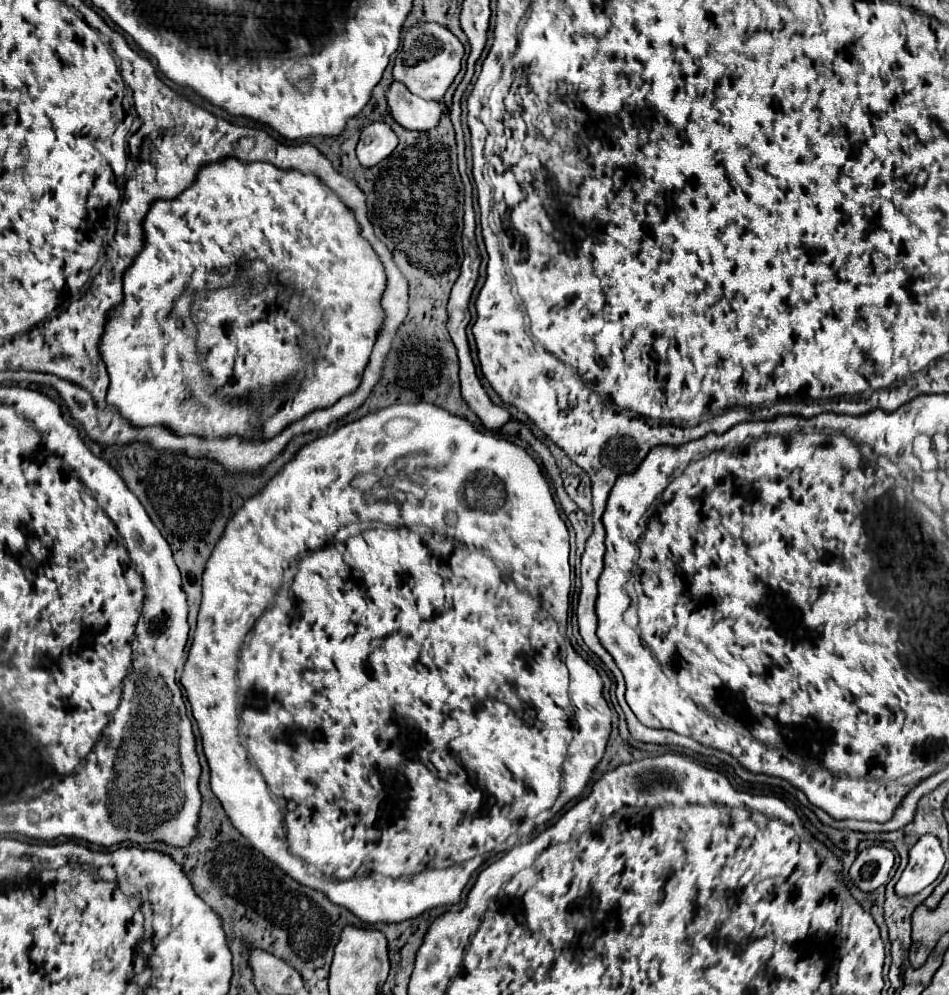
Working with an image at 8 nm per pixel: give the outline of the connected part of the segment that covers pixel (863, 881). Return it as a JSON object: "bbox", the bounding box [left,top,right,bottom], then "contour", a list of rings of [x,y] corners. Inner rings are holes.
{"bbox":[849,846,893,892],"contour":[[[869,846],[861,850],[849,870],[855,886],[863,892],[873,892],[875,888],[887,884],[893,858],[893,852],[885,846]]]}

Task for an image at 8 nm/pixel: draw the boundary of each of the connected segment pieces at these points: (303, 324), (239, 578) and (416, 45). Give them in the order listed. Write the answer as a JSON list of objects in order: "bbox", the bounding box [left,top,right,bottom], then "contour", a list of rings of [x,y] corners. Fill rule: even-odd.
[{"bbox":[99,156,387,440],"contour":[[[227,156],[227,158],[221,158],[221,160],[217,160],[217,162],[211,162],[211,164],[205,164],[205,166],[201,166],[201,168],[199,168],[199,172],[197,172],[197,178],[195,178],[195,182],[193,182],[193,184],[191,184],[191,186],[187,186],[187,190],[183,190],[183,192],[181,192],[181,194],[179,194],[179,196],[177,196],[177,198],[173,198],[173,200],[155,200],[155,202],[153,202],[153,204],[151,204],[151,208],[149,208],[149,212],[147,212],[147,216],[145,216],[145,218],[143,218],[143,248],[141,248],[141,252],[139,252],[139,254],[137,254],[137,256],[135,256],[135,258],[133,258],[133,264],[131,264],[131,266],[129,266],[129,268],[127,268],[127,270],[125,270],[125,274],[123,274],[123,302],[121,302],[121,304],[117,304],[117,306],[115,306],[115,308],[111,308],[111,310],[109,310],[109,314],[107,314],[107,324],[105,324],[105,332],[103,332],[103,336],[101,336],[101,342],[99,342],[99,352],[101,352],[101,358],[103,358],[103,362],[105,362],[105,366],[107,366],[107,372],[109,372],[109,378],[111,378],[111,384],[109,384],[109,390],[107,390],[107,404],[109,404],[109,406],[115,406],[115,408],[119,408],[119,414],[121,414],[121,418],[123,418],[123,420],[127,420],[127,422],[129,422],[129,424],[131,424],[131,426],[133,426],[133,428],[145,428],[145,426],[163,426],[163,428],[167,428],[167,430],[171,430],[171,432],[175,432],[175,434],[179,434],[179,436],[189,436],[189,435],[190,435],[190,434],[193,434],[193,435],[198,435],[198,436],[201,436],[201,437],[203,437],[203,438],[206,438],[206,439],[213,439],[213,438],[219,438],[219,436],[223,436],[223,438],[227,438],[227,436],[233,436],[233,434],[235,434],[235,436],[239,436],[239,438],[241,438],[241,436],[243,436],[243,438],[247,438],[247,440],[259,440],[259,438],[273,438],[273,436],[275,436],[275,434],[279,434],[279,432],[281,432],[281,430],[283,430],[283,428],[285,428],[285,426],[289,426],[289,424],[293,424],[293,422],[297,422],[297,420],[301,420],[301,418],[303,418],[303,416],[307,416],[307,414],[311,414],[311,412],[315,412],[315,410],[325,410],[325,408],[329,408],[329,406],[333,406],[333,404],[335,404],[335,402],[337,402],[337,400],[341,400],[341,398],[343,398],[343,396],[347,396],[347,394],[353,394],[353,392],[355,392],[355,390],[357,390],[357,388],[359,388],[359,384],[361,384],[361,378],[363,378],[363,372],[365,372],[365,368],[367,368],[367,364],[369,364],[369,356],[371,356],[371,352],[373,352],[373,346],[375,346],[375,340],[377,340],[377,336],[379,336],[379,332],[381,332],[381,324],[383,324],[383,320],[385,320],[385,312],[383,312],[383,306],[381,306],[381,296],[383,296],[383,290],[385,290],[385,288],[387,288],[387,274],[385,274],[385,268],[383,268],[383,262],[381,262],[381,260],[379,260],[379,256],[375,256],[375,254],[377,254],[377,252],[373,252],[373,246],[371,246],[371,244],[369,244],[369,242],[367,242],[367,240],[365,240],[365,238],[363,238],[363,236],[361,236],[361,230],[359,230],[359,228],[361,228],[361,224],[359,224],[359,222],[357,222],[357,218],[355,218],[355,212],[351,212],[351,208],[349,208],[349,206],[347,206],[347,204],[345,204],[345,202],[343,202],[343,200],[341,200],[341,198],[339,198],[339,196],[337,196],[337,194],[335,194],[335,192],[333,192],[333,190],[331,190],[331,188],[329,188],[329,186],[327,186],[327,184],[325,184],[325,182],[323,182],[323,180],[319,180],[319,178],[317,178],[317,176],[315,176],[315,174],[303,174],[303,172],[299,172],[299,170],[279,170],[279,168],[277,168],[277,166],[273,166],[273,164],[269,164],[269,162],[241,162],[241,160],[237,160],[237,158],[233,158],[233,156]],[[255,258],[259,258],[259,260],[263,260],[263,262],[265,262],[265,264],[267,264],[267,268],[268,268],[268,271],[267,271],[267,274],[268,274],[268,276],[269,276],[269,278],[270,278],[270,279],[265,279],[265,280],[262,280],[262,281],[261,281],[261,280],[255,280],[255,278],[251,278],[251,276],[237,276],[237,278],[235,278],[235,282],[234,282],[234,280],[227,280],[227,278],[225,278],[225,274],[226,274],[226,272],[229,272],[229,271],[228,271],[228,270],[229,270],[229,269],[232,269],[232,268],[233,268],[233,267],[235,267],[235,266],[236,266],[236,265],[237,265],[237,266],[239,266],[239,267],[240,267],[240,268],[243,268],[243,270],[245,270],[245,271],[247,271],[247,269],[249,269],[249,268],[250,268],[250,263],[252,263],[252,262],[253,262],[253,261],[254,261],[254,260],[255,260]],[[305,336],[310,336],[310,337],[311,337],[311,338],[312,338],[312,339],[313,339],[313,341],[314,341],[314,343],[315,343],[315,348],[314,348],[314,350],[312,350],[312,351],[311,351],[311,352],[309,352],[309,350],[307,350],[307,348],[303,348],[303,340],[305,340]],[[305,375],[307,375],[307,378],[303,378],[303,380],[301,380],[301,382],[299,382],[299,386],[297,386],[297,394],[295,394],[295,393],[296,393],[296,391],[295,391],[295,382],[294,382],[294,389],[292,389],[292,390],[291,390],[291,391],[290,391],[290,392],[289,392],[289,395],[294,395],[294,396],[295,396],[295,398],[293,398],[293,400],[289,400],[289,402],[285,402],[285,404],[283,404],[283,406],[281,406],[281,408],[279,408],[279,410],[277,410],[277,414],[275,414],[275,416],[273,416],[273,418],[269,418],[269,420],[265,420],[265,422],[263,422],[263,420],[261,420],[261,422],[259,422],[259,420],[257,420],[257,416],[250,416],[250,415],[251,415],[251,414],[259,414],[259,415],[261,415],[261,414],[262,414],[262,413],[263,413],[263,412],[264,412],[264,410],[265,410],[265,409],[267,409],[267,408],[269,408],[269,407],[270,407],[270,406],[271,406],[271,404],[272,404],[272,402],[283,402],[283,400],[282,400],[282,396],[283,396],[283,394],[285,394],[285,388],[287,388],[287,384],[289,384],[289,382],[293,382],[293,380],[297,380],[297,385],[298,385],[298,380],[299,380],[299,379],[300,379],[300,378],[301,378],[301,377],[303,377],[303,376],[305,376]],[[211,378],[213,378],[213,384],[215,384],[215,386],[225,386],[225,384],[229,384],[229,388],[230,388],[230,389],[231,389],[231,386],[232,386],[232,384],[231,384],[231,382],[233,382],[233,384],[237,384],[237,386],[239,386],[239,388],[241,388],[241,392],[243,392],[243,396],[241,396],[241,398],[243,398],[243,399],[241,399],[241,400],[236,400],[236,399],[234,399],[234,398],[233,398],[233,395],[232,395],[232,396],[231,396],[231,395],[230,395],[230,394],[228,394],[228,398],[226,398],[226,396],[225,396],[225,394],[224,394],[224,392],[223,392],[223,390],[221,390],[221,388],[220,388],[220,387],[214,387],[214,386],[212,386],[212,384],[211,384]],[[193,384],[194,384],[194,387],[196,387],[196,388],[195,388],[195,389],[194,389],[194,392],[193,392],[193,393],[198,393],[198,400],[197,400],[197,399],[194,399],[194,398],[193,398],[193,394],[192,394],[192,392],[191,392],[191,391],[192,391],[192,390],[191,390],[191,386],[192,386],[192,385],[193,385]]]},{"bbox":[181,402,611,924],"contour":[[[419,402],[419,404],[401,404],[401,406],[391,406],[391,408],[385,408],[385,410],[379,410],[379,412],[373,412],[373,414],[367,414],[367,416],[363,416],[363,418],[361,418],[361,420],[355,420],[355,422],[349,422],[349,424],[345,424],[345,426],[341,426],[341,428],[339,428],[339,430],[337,430],[337,432],[333,432],[333,434],[327,434],[327,436],[321,436],[321,438],[317,438],[317,440],[313,440],[313,442],[311,442],[311,444],[307,444],[307,446],[303,446],[303,448],[301,448],[301,450],[299,450],[299,452],[297,452],[297,456],[295,456],[295,460],[291,460],[291,462],[289,462],[289,464],[287,464],[287,466],[285,466],[285,468],[283,468],[283,472],[279,472],[279,474],[277,474],[277,476],[275,476],[275,478],[273,478],[273,480],[271,480],[271,482],[269,482],[269,484],[267,484],[267,486],[265,486],[265,488],[263,488],[263,494],[265,494],[265,496],[261,496],[261,494],[259,494],[259,496],[255,496],[255,498],[251,498],[251,500],[249,500],[249,504],[247,504],[247,506],[243,506],[243,508],[239,508],[239,512],[237,512],[237,514],[235,514],[235,516],[233,516],[233,518],[231,518],[231,524],[227,524],[227,528],[225,528],[225,532],[223,532],[223,540],[219,540],[219,544],[217,544],[217,546],[215,546],[215,552],[213,552],[213,554],[211,554],[211,558],[209,558],[209,560],[207,560],[207,568],[205,568],[205,574],[203,574],[203,600],[201,600],[201,610],[199,610],[199,618],[197,618],[197,630],[195,630],[195,636],[193,636],[193,644],[191,644],[191,648],[189,648],[189,656],[187,656],[187,662],[185,662],[185,670],[183,670],[183,676],[181,676],[181,686],[183,686],[183,688],[185,688],[185,692],[187,692],[187,698],[189,698],[189,704],[191,704],[191,710],[193,710],[193,716],[195,716],[195,720],[197,720],[197,724],[199,724],[199,732],[201,732],[201,738],[203,738],[203,750],[205,750],[205,756],[207,756],[207,762],[209,762],[209,768],[211,768],[211,790],[213,790],[213,794],[215,794],[215,796],[217,796],[217,798],[219,798],[219,800],[221,800],[221,804],[223,804],[223,808],[225,808],[225,812],[227,812],[227,816],[229,816],[229,820],[231,820],[231,822],[233,822],[233,824],[235,824],[235,828],[239,828],[239,832],[241,832],[241,834],[243,834],[243,836],[245,836],[245,838],[247,838],[247,840],[249,840],[249,844],[251,844],[251,846],[253,846],[253,848],[255,848],[255,850],[259,850],[259,852],[263,852],[263,854],[265,854],[265,856],[267,856],[267,858],[269,858],[269,860],[271,860],[271,862],[275,862],[275,864],[279,864],[279,868],[283,868],[283,872],[287,872],[287,874],[289,874],[289,876],[293,876],[293,880],[299,880],[299,884],[309,884],[309,886],[311,886],[311,888],[317,888],[317,890],[321,890],[321,892],[325,892],[325,896],[327,896],[327,898],[331,898],[331,900],[333,900],[333,902],[335,902],[335,904],[339,904],[339,906],[345,906],[345,908],[347,908],[347,910],[351,910],[351,912],[353,912],[353,914],[357,914],[357,916],[359,916],[359,918],[361,918],[361,920],[363,920],[363,922],[369,922],[369,924],[375,924],[375,922],[403,922],[403,920],[409,920],[409,918],[415,918],[415,916],[419,916],[419,914],[421,914],[421,912],[425,912],[425,910],[429,910],[429,908],[435,908],[435,906],[443,906],[443,904],[457,904],[457,902],[459,902],[459,898],[461,898],[461,892],[463,892],[463,888],[465,888],[465,884],[467,884],[467,882],[469,882],[469,878],[471,878],[471,874],[473,874],[473,872],[475,872],[475,870],[477,870],[477,868],[479,868],[479,866],[481,866],[481,862],[483,862],[483,856],[475,856],[475,858],[471,858],[471,852],[473,852],[473,854],[485,854],[485,852],[489,852],[489,850],[493,850],[493,848],[495,848],[495,846],[499,846],[499,844],[503,844],[503,842],[505,842],[505,840],[507,840],[507,838],[511,838],[511,836],[515,836],[515,834],[517,834],[517,836],[519,836],[519,838],[521,838],[521,836],[523,836],[523,830],[521,830],[521,824],[525,824],[525,818],[527,818],[527,816],[531,816],[531,818],[529,818],[529,820],[535,820],[535,818],[537,818],[537,816],[539,816],[539,824],[543,824],[543,820],[545,820],[545,822],[547,822],[547,820],[551,820],[551,818],[553,818],[553,816],[555,816],[555,814],[557,814],[557,812],[559,812],[559,810],[561,810],[561,808],[563,808],[563,806],[565,806],[565,804],[567,804],[567,802],[569,802],[569,800],[573,800],[573,798],[577,798],[577,796],[579,796],[579,794],[581,794],[581,792],[583,792],[583,790],[585,790],[585,784],[587,784],[587,782],[589,782],[589,778],[591,778],[591,774],[593,774],[593,768],[595,768],[595,766],[597,766],[597,764],[599,764],[599,760],[601,760],[601,758],[603,758],[603,752],[605,752],[605,744],[607,744],[607,738],[609,738],[609,732],[611,732],[611,710],[609,710],[609,706],[607,706],[607,702],[605,702],[605,698],[603,698],[603,682],[601,682],[601,676],[599,676],[599,674],[597,674],[597,670],[595,670],[595,668],[591,668],[591,666],[589,666],[589,664],[587,664],[587,662],[585,662],[585,660],[583,660],[583,658],[581,658],[581,656],[579,656],[579,654],[575,654],[575,650],[573,650],[573,648],[571,648],[571,644],[569,644],[569,640],[564,640],[564,638],[563,638],[563,636],[562,636],[562,635],[561,635],[561,634],[565,634],[565,630],[567,630],[567,614],[569,614],[569,594],[571,594],[571,587],[572,587],[572,582],[571,582],[571,567],[570,567],[570,563],[569,563],[569,555],[570,555],[570,544],[569,544],[569,532],[568,532],[568,529],[567,529],[567,526],[566,526],[566,525],[565,525],[565,522],[563,522],[563,520],[561,520],[561,516],[559,516],[559,510],[557,510],[557,506],[555,506],[555,500],[553,500],[553,496],[551,496],[551,490],[549,490],[549,484],[547,484],[547,480],[545,480],[545,476],[543,476],[543,474],[541,474],[541,468],[539,468],[539,466],[537,466],[537,462],[535,462],[535,460],[533,460],[533,458],[531,458],[531,456],[529,456],[529,454],[527,454],[527,452],[525,452],[525,450],[523,450],[523,448],[517,448],[517,445],[515,445],[515,444],[514,444],[514,443],[512,443],[512,442],[510,442],[510,441],[508,441],[508,440],[506,440],[506,439],[504,439],[504,438],[502,438],[502,437],[500,437],[500,438],[497,438],[497,435],[495,435],[495,434],[494,434],[494,433],[493,433],[493,432],[491,432],[491,431],[484,431],[484,433],[483,433],[483,432],[481,432],[481,430],[475,430],[475,428],[473,428],[473,426],[471,426],[471,424],[469,424],[469,422],[467,422],[467,420],[463,420],[463,418],[459,418],[459,416],[453,416],[453,414],[449,414],[449,412],[447,412],[447,410],[443,410],[443,408],[439,408],[439,406],[435,406],[435,404],[427,404],[427,402]],[[393,462],[395,462],[395,463],[394,463],[394,467],[395,467],[395,468],[396,468],[396,470],[397,470],[397,471],[398,471],[398,472],[400,472],[400,471],[401,471],[401,470],[404,470],[404,467],[403,467],[403,466],[404,466],[404,464],[415,464],[415,467],[414,467],[414,468],[412,468],[412,469],[413,469],[413,471],[412,471],[412,472],[410,472],[410,473],[413,473],[413,474],[411,474],[411,475],[413,475],[413,480],[417,480],[417,479],[418,479],[418,480],[419,480],[419,482],[421,482],[421,488],[423,488],[423,490],[425,490],[425,498],[423,498],[423,504],[417,504],[417,506],[415,506],[415,508],[409,508],[409,510],[407,510],[407,524],[425,524],[425,526],[429,526],[429,528],[439,528],[439,526],[441,526],[441,536],[451,536],[451,538],[455,538],[455,540],[451,540],[451,538],[443,538],[443,540],[441,540],[441,536],[439,536],[439,538],[437,538],[437,534],[431,534],[431,536],[425,536],[425,538],[423,538],[423,536],[419,536],[419,534],[415,534],[415,532],[411,532],[411,530],[409,530],[409,528],[387,528],[387,526],[383,526],[383,528],[373,528],[373,530],[367,530],[367,532],[363,532],[363,534],[357,534],[357,536],[353,536],[353,538],[349,538],[349,540],[347,540],[347,542],[338,542],[338,541],[336,541],[336,540],[335,540],[335,538],[334,538],[334,539],[333,539],[333,536],[334,536],[334,537],[335,537],[335,532],[337,532],[337,530],[339,530],[339,528],[343,528],[343,526],[347,526],[347,524],[351,524],[351,522],[359,522],[359,520],[361,520],[361,516],[365,516],[365,510],[367,510],[367,504],[363,504],[363,494],[361,494],[361,492],[357,492],[357,490],[353,490],[353,488],[349,488],[349,480],[351,480],[351,478],[353,478],[353,476],[355,476],[355,474],[357,474],[357,472],[371,472],[371,474],[383,474],[383,470],[385,470],[385,468],[387,468],[387,466],[389,466],[389,464],[393,464]],[[415,514],[423,514],[423,520],[415,520]],[[305,552],[308,552],[308,553],[310,553],[310,552],[315,552],[315,554],[309,554],[309,556],[307,556],[307,558],[303,558],[303,562],[301,562],[301,561],[300,561],[300,560],[299,560],[299,558],[300,558],[300,557],[303,557],[303,556],[301,556],[301,554],[305,554]],[[295,568],[297,568],[297,574],[295,574],[295,575],[283,575],[283,572],[285,572],[285,570],[288,570],[288,571],[292,571],[292,570],[294,570],[294,569],[295,569]],[[237,689],[238,689],[238,692],[239,692],[239,716],[241,716],[241,724],[243,724],[243,728],[245,728],[245,734],[247,734],[247,732],[249,732],[249,742],[247,742],[247,748],[246,748],[246,742],[245,742],[245,741],[244,741],[244,742],[242,742],[242,741],[241,741],[241,740],[239,740],[239,734],[237,734],[237,728],[239,728],[239,718],[237,718],[237,708],[235,708],[235,706],[237,706]],[[569,698],[571,698],[571,700],[573,700],[573,708],[575,708],[575,722],[577,722],[577,730],[575,730],[575,732],[573,732],[573,740],[571,740],[571,720],[573,720],[573,708],[571,708],[571,700],[569,700]],[[269,788],[271,788],[271,792],[273,792],[273,794],[275,794],[275,796],[277,796],[277,798],[279,798],[279,802],[281,802],[281,804],[283,804],[283,810],[285,810],[285,826],[287,826],[287,836],[285,836],[285,826],[283,826],[283,812],[279,812],[279,806],[277,806],[277,804],[275,804],[275,800],[273,800],[273,796],[271,796],[271,792],[269,792]]]},{"bbox":[393,22,463,100],"contour":[[[419,22],[405,32],[401,50],[395,58],[393,78],[397,82],[403,82],[417,96],[441,100],[461,70],[463,54],[463,44],[445,26],[437,22]]]}]

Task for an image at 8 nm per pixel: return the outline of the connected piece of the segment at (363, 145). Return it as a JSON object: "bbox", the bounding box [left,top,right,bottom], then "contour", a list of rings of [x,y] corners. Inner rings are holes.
{"bbox":[357,122,399,166],"contour":[[[373,122],[361,132],[361,140],[357,144],[357,158],[361,166],[375,166],[385,160],[397,144],[399,138],[389,124]]]}

